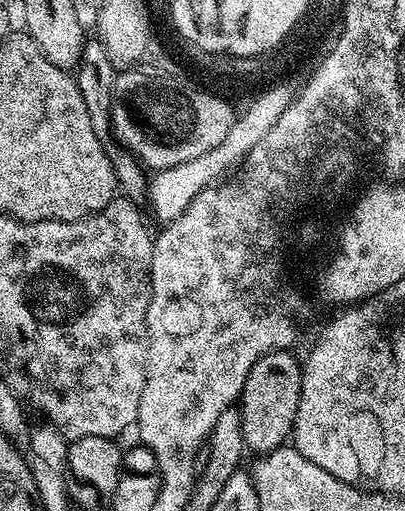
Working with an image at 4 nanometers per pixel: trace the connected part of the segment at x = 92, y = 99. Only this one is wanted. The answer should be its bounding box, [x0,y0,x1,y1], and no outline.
[76,41,148,204]

